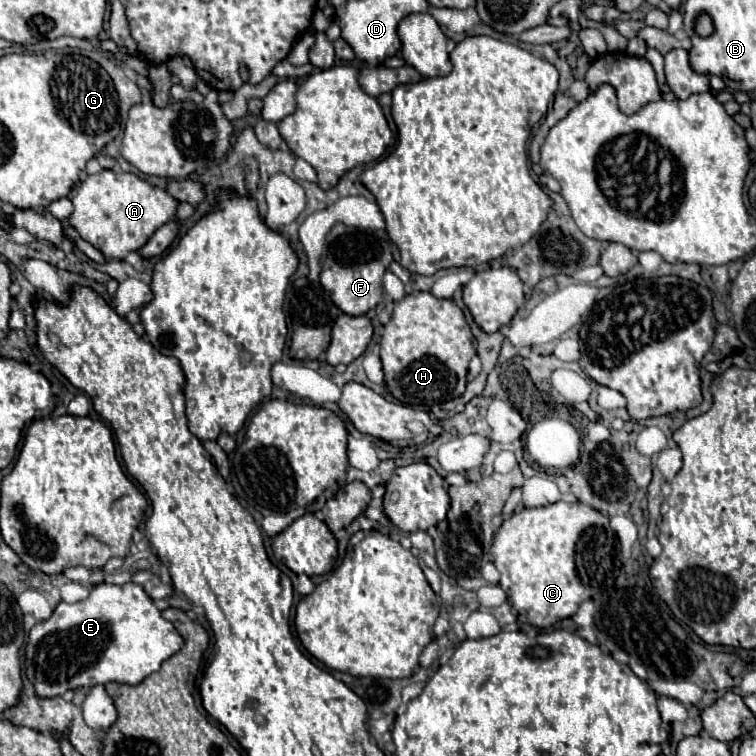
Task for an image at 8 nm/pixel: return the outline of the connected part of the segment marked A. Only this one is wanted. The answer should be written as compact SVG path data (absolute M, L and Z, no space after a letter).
M101 170L99 174L87 176L71 202L75 212L69 216L69 224L83 240L103 252L105 258L115 260L123 260L129 252L145 246L153 232L175 216L179 206L179 202L175 202L175 198L171 198L165 190L151 186L135 174L115 174L113 170Z

